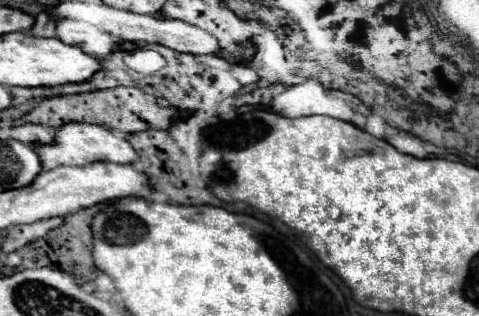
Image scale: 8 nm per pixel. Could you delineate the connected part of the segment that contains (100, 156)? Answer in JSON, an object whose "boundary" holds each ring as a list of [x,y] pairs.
{"boundary":[[[71,122],[71,124],[65,124],[63,128],[59,128],[55,134],[55,142],[47,144],[47,146],[37,146],[37,154],[39,154],[45,170],[51,170],[61,164],[85,166],[85,164],[93,164],[99,160],[115,162],[115,164],[131,164],[137,160],[137,152],[125,138],[115,136],[111,130],[107,130],[103,126],[79,124],[79,122]]]}

